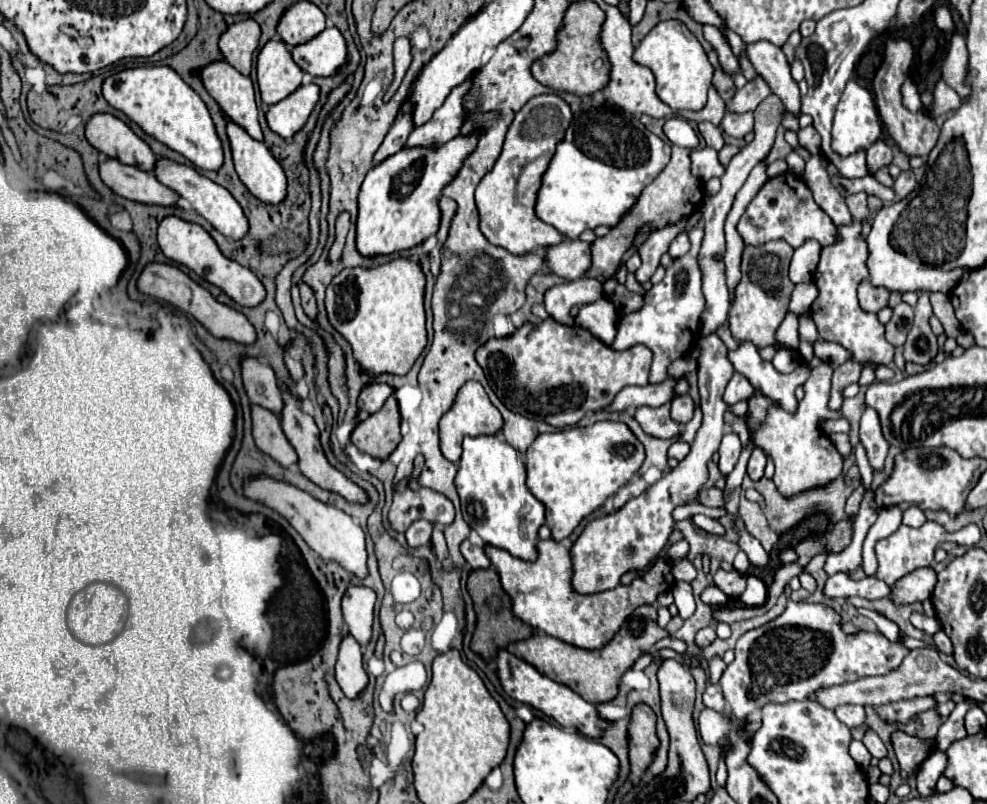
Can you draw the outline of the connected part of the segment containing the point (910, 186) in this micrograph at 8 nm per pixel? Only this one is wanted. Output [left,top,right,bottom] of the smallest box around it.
[894,170,916,198]

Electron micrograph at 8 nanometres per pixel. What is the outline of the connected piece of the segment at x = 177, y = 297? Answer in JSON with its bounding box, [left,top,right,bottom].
[136,262,256,344]

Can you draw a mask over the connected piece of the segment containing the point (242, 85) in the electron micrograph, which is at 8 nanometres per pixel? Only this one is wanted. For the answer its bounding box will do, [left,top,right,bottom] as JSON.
[200,60,262,140]

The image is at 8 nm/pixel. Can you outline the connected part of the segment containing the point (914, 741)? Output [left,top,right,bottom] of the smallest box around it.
[892,730,936,778]

